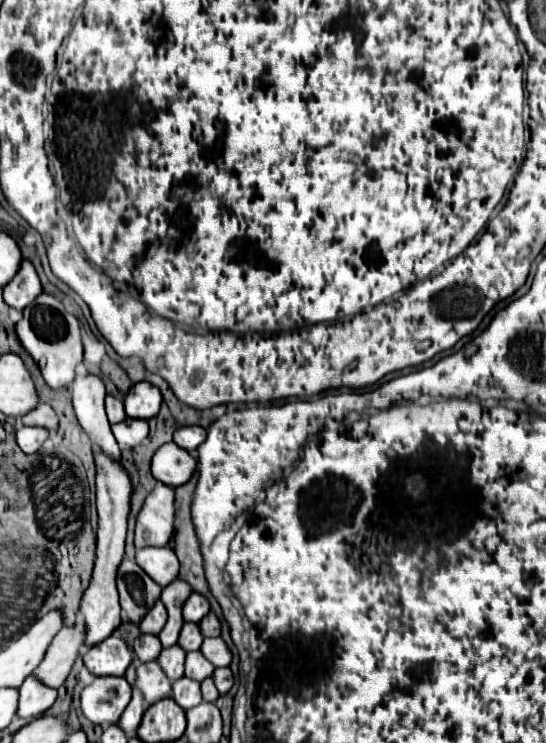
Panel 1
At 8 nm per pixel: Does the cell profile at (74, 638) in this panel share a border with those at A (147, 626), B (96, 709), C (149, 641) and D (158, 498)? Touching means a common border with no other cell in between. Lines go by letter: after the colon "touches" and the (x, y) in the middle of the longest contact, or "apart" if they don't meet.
A: apart
B: apart
C: apart
D: apart

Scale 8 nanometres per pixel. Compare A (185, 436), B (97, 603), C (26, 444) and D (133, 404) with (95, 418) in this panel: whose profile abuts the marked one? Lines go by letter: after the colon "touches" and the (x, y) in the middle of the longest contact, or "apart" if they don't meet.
A: apart
B: touches (106, 454)
C: apart
D: apart

